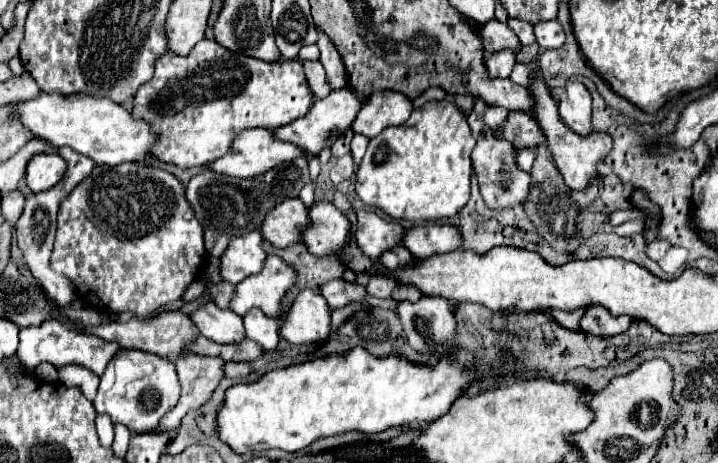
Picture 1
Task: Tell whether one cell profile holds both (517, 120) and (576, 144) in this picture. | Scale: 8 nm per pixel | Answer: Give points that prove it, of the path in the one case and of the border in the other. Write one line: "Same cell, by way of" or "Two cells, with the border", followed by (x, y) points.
Two cells, with the border (531, 113), (532, 117), (536, 120), (536, 123), (538, 123), (538, 127), (540, 127), (542, 133), (544, 134), (544, 137), (546, 138), (545, 145)

